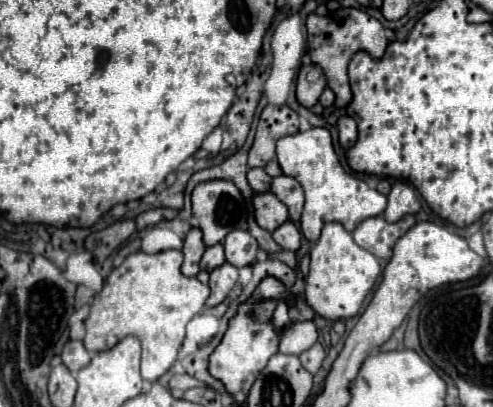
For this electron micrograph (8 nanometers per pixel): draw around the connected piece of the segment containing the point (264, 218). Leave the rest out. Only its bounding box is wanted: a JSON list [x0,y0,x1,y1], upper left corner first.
[252,192,288,232]

